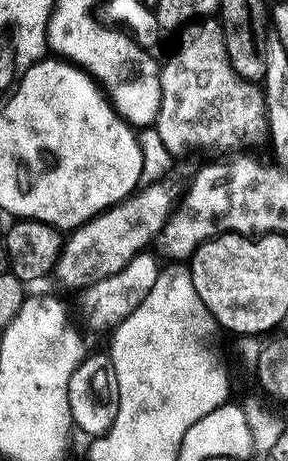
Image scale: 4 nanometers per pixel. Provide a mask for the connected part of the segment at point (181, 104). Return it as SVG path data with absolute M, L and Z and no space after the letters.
M203 19L203 20L200 20L198 22L198 24L196 24L194 26L194 28L195 27L196 27L196 29L193 30L192 33L189 34L188 37L184 39L183 46L181 46L180 49L179 49L179 54L177 54L176 57L173 58L172 61L168 63L168 65L164 64L162 66L163 99L162 99L162 107L160 109L160 117L159 117L158 122L157 122L157 130L159 129L159 133L157 133L158 140L162 141L165 148L167 148L167 150L170 151L172 153L172 155L179 155L179 153L211 153L211 152L214 151L214 149L216 149L216 151L219 152L219 153L229 153L229 154L225 154L225 155L231 155L231 154L234 154L236 151L239 151L239 150L234 151L234 149L239 149L239 148L242 147L242 145L244 145L244 147L247 148L247 149L244 149L244 150L251 151L251 148L253 148L254 145L261 144L263 140L264 140L264 142L266 142L268 140L268 137L269 137L269 124L267 122L267 103L266 103L266 100L265 100L264 90L262 88L260 88L260 86L258 84L256 84L256 82L247 81L246 78L242 77L242 75L240 75L239 72L236 71L234 66L231 65L231 59L230 59L230 56L227 53L227 43L226 43L225 39L223 38L223 27L222 27L222 24L220 24L220 22L218 20Z

